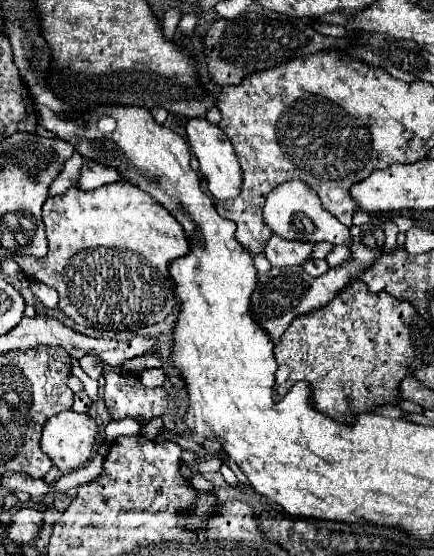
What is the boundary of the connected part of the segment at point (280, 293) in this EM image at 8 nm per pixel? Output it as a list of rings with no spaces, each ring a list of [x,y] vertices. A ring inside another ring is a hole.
[[[352,225],[350,233],[352,233],[352,241],[354,241],[354,245],[350,249],[352,259],[348,263],[344,263],[342,267],[330,269],[326,275],[310,277],[300,265],[294,265],[294,267],[274,267],[270,271],[270,275],[258,277],[258,287],[252,293],[252,313],[254,313],[256,321],[264,327],[264,331],[268,331],[268,335],[274,341],[288,329],[288,325],[292,323],[292,319],[296,315],[304,315],[304,313],[314,311],[314,307],[326,305],[336,295],[336,291],[340,291],[344,287],[344,283],[348,283],[350,279],[356,279],[358,273],[362,269],[370,267],[372,261],[380,255],[378,249],[372,251],[372,249],[362,245],[362,241],[360,241],[362,229],[358,225]]]

